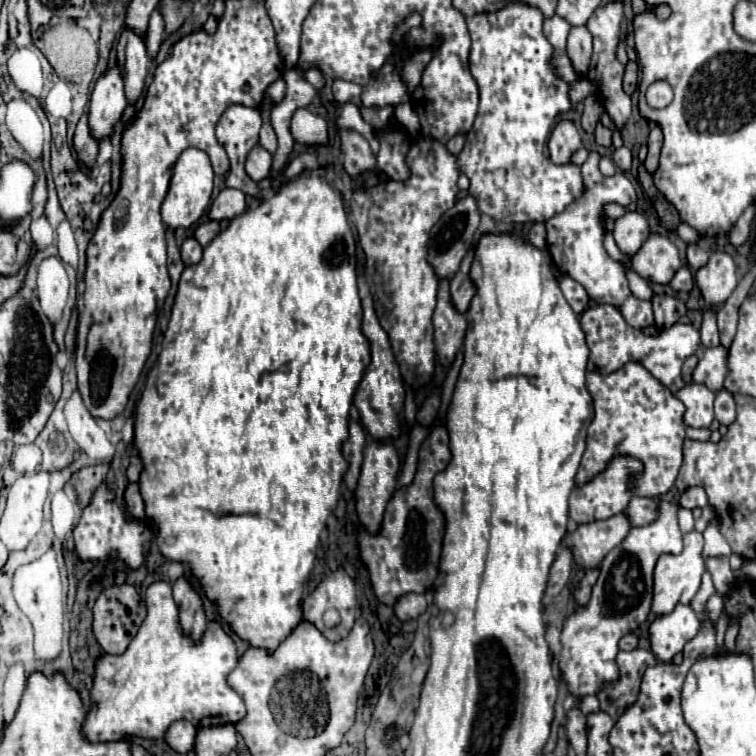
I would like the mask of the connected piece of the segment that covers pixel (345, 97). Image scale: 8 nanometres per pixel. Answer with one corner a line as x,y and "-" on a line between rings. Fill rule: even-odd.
337,79
333,83
333,95
335,95
337,103
353,103
355,101
361,107
361,101
359,101
361,85
357,85
357,83
349,83
349,81

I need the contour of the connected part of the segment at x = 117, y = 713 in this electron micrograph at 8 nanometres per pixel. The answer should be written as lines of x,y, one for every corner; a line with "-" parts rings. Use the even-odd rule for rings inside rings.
157,581
149,585
145,593
147,603
147,617
129,643
123,655
105,655
95,665
95,681
93,681
93,709
87,713
83,733
91,741
115,741
125,739
125,735
135,737
161,737
169,729
171,723
185,719
191,721
197,728
211,727
211,725
225,725
237,723
245,717
245,705
241,697
227,685
227,675
237,665
237,647
235,641
223,631
219,621
209,621
203,637
193,641
185,635
179,623
179,607
175,605
169,583

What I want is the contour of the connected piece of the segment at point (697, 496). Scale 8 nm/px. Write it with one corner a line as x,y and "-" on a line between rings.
689,487
681,495
681,507
685,509
695,509
695,507
705,507
707,505
707,493
703,487

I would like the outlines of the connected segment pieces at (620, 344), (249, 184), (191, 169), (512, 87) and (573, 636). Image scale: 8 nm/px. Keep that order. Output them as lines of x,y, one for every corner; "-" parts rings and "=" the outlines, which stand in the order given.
595,305
589,307
581,315
581,327
585,331
585,341
589,347
589,363
599,373
613,373
621,365
631,361
641,363
647,371
651,371
669,391
679,391
683,387
681,379
681,367
683,361
689,355
695,355
701,351
701,335
695,325
683,325
675,323
669,329
663,329
657,337
645,337
639,329
629,327
629,323
623,319
623,315
613,305
=
231,105
217,123
217,141
223,145
231,161
225,185
241,189
247,195
255,195
257,199
261,197
261,189
245,173
245,159
249,151
259,143
259,129
261,129
259,109
243,105
=
185,149
173,167
171,187
161,207
161,217
165,227
175,231
179,227
189,229
191,225
195,225
205,213
205,209
209,207
211,193
213,193
213,169
207,153
201,149
=
511,1
507,7
495,13
477,13
467,21
473,41
469,71
479,85
481,103
477,119
467,133
465,149
457,157
459,167
471,181
469,191
477,199
481,213
503,223
543,223
561,213
585,191
579,167
547,167
551,161
543,155
551,127
555,125
555,117
573,107
567,95
571,85
561,81
549,65
553,47
541,33
543,13
537,7
531,7
523,1
=
661,501
659,517
651,525
633,527
625,541
611,549
599,565
601,575
593,587
587,605
577,607
563,623
559,671
567,689
575,697
601,691
605,683
615,683
619,675
617,653
619,639
647,623
653,603
653,569
661,555
677,555
683,549
677,525
677,505

